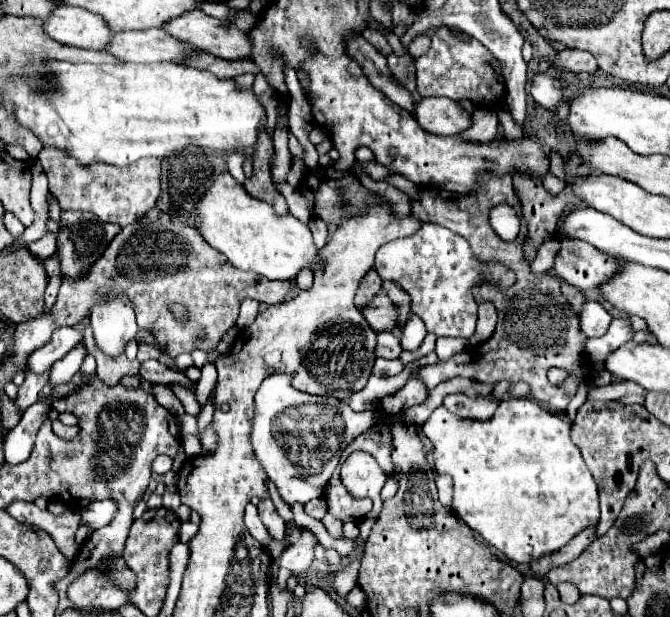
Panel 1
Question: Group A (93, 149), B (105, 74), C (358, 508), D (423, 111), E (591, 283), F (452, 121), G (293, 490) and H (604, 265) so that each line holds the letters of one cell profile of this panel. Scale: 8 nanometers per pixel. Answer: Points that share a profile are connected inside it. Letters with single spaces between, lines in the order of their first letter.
A B
C
D F
E H
G

